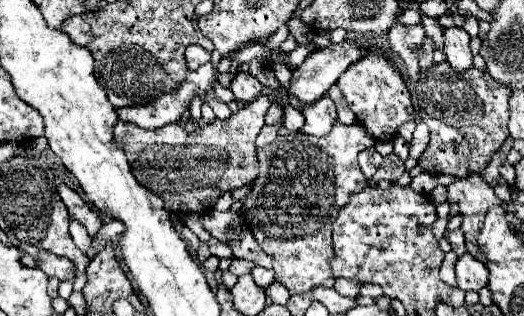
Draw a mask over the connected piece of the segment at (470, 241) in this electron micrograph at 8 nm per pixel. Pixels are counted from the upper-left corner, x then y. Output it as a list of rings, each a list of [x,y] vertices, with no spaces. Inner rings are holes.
[[[470,174],[466,178],[454,178],[452,184],[446,186],[446,200],[452,203],[458,204],[458,214],[462,216],[462,232],[466,236],[466,248],[470,254],[480,254],[478,250],[478,232],[482,230],[484,224],[484,216],[486,216],[486,210],[490,206],[496,206],[496,204],[502,204],[502,200],[494,194],[494,188],[486,184],[486,180],[480,176],[480,174]]]

